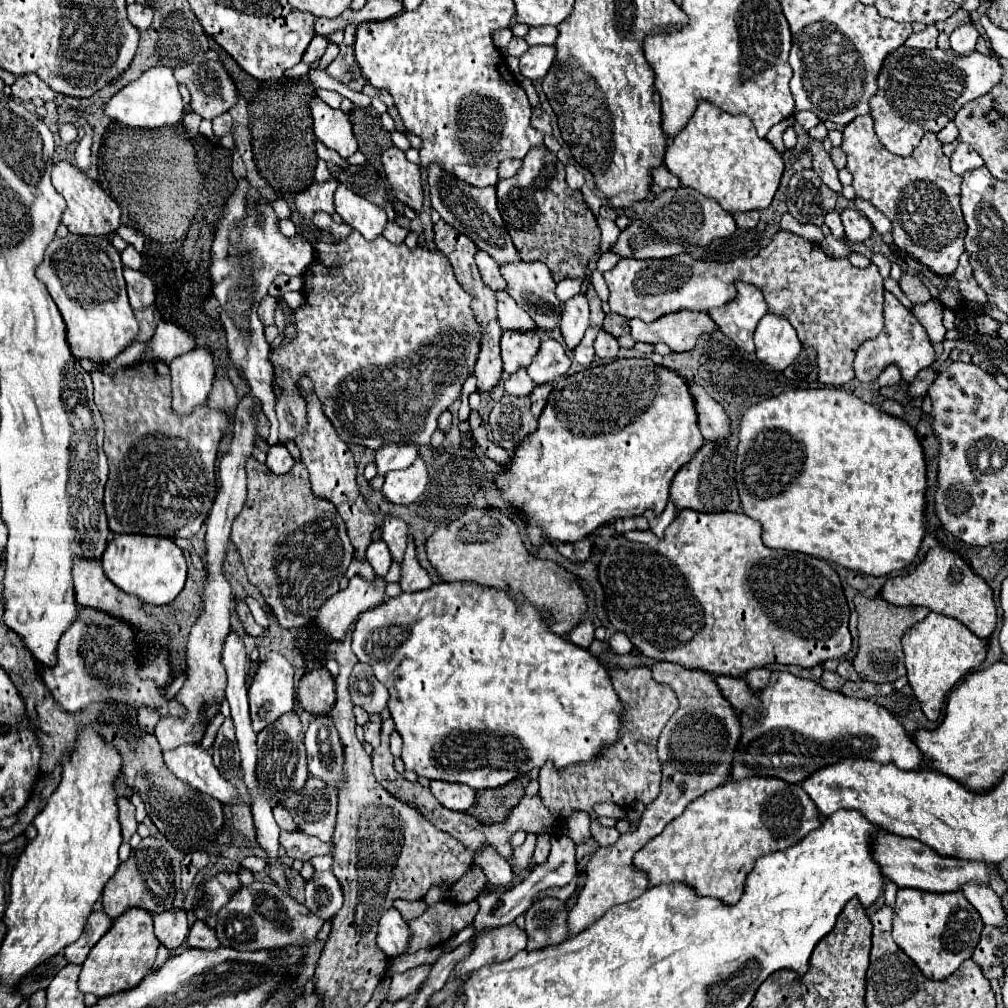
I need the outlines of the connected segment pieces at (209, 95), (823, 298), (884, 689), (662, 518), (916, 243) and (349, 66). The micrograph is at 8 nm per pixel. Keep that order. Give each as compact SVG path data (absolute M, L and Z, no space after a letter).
M198 62L196 70L176 68L174 76L190 90L190 108L202 118L214 118L236 104L236 86L220 62Z
M776 232L766 248L758 252L758 256L739 256L730 264L718 262L698 262L690 254L678 254L674 258L660 260L626 260L620 258L618 264L604 272L604 280L610 288L610 310L624 318L640 318L644 322L654 322L662 314L670 314L682 308L708 312L710 308L722 306L736 298L736 282L756 286L768 304L768 312L786 318L804 346L816 350L818 356L818 380L822 384L840 386L854 380L854 354L858 346L866 340L874 340L884 326L882 318L882 302L884 302L884 284L876 264L860 270L850 264L848 258L832 258L824 252L824 248L816 242L810 242L794 232Z
M846 680L844 686L840 688L840 692L844 696L852 696L852 698L874 698L874 696L888 696L890 692L894 692L894 684L876 684L876 682L850 682Z
M668 502L666 510L664 510L660 516L656 516L652 510L646 510L646 512L644 512L644 518L648 520L650 530L652 530L658 538L662 538L662 536L664 536L666 526L676 518L676 508L674 508L674 504L672 504L672 502Z
M858 116L846 124L840 148L848 156L846 170L854 176L852 186L856 198L868 200L890 218L894 244L920 260L934 274L950 276L964 252L966 224L960 210L962 176L950 170L950 158L942 152L942 142L936 134L926 132L910 156L898 158L878 142L874 120L870 116Z
M348 26L344 30L344 42L340 44L340 54L336 60L326 68L326 74L340 80L344 86L348 86L354 92L362 92L366 80L360 72L360 66L354 58L354 38L356 38L356 28Z

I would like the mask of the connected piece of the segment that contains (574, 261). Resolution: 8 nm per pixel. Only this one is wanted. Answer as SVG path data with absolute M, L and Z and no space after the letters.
M532 148L522 162L524 164L514 178L496 184L498 208L514 246L522 254L522 260L544 262L556 282L586 276L586 266L590 258L598 254L601 242L595 215L584 200L580 206L582 194L568 188L564 164L560 164L550 150Z

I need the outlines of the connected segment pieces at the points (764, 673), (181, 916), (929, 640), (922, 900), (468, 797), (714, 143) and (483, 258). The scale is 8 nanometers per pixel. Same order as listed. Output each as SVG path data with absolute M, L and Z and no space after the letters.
M768 668L752 670L752 672L748 672L744 678L746 678L746 682L750 684L750 688L754 688L754 690L762 690L762 688L770 682L770 678L772 678L772 670L768 670Z
M170 908L162 914L154 914L154 932L158 940L168 948L178 948L186 936L188 936L188 924L186 924L186 912L182 908Z
M930 612L922 622L914 624L902 638L906 654L908 680L914 690L914 696L922 704L922 710L928 720L938 720L944 708L948 694L954 686L972 670L976 670L986 658L986 644L976 634L972 634L956 618Z
M900 888L894 906L894 942L916 962L930 980L946 980L964 960L972 958L980 942L984 922L962 892L924 892Z
M432 780L430 784L432 794L442 802L442 806L450 810L460 810L466 812L474 804L474 790L466 784L452 784L452 782L442 782L442 780Z
M706 100L698 104L688 126L668 142L664 164L684 186L714 198L730 214L768 208L784 172L780 152L756 136L750 118L730 116Z
M478 252L476 254L476 264L478 270L482 274L482 280L492 288L492 290L504 290L506 288L506 280L500 274L500 266L494 258L490 258L486 252Z

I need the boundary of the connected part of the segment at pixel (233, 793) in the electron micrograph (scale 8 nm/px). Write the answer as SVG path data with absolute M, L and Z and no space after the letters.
M182 744L174 750L164 752L164 762L170 772L182 782L188 782L192 788L210 794L222 804L234 806L242 800L238 788L218 774L212 756L198 744Z

